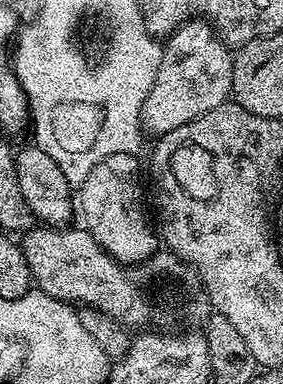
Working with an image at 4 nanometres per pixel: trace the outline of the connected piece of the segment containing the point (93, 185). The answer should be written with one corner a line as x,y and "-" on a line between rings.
113,152
113,156
105,156
93,172
77,190
77,210
83,213
82,225
114,258
124,264
141,264
155,250
157,234
151,231
147,218
143,215
143,202
139,199
139,162
135,154
129,152

